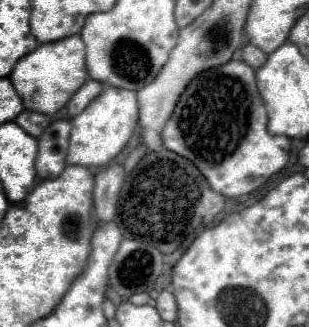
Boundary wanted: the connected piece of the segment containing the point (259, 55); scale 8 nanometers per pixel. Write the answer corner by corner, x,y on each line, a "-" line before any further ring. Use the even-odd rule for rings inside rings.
253,44
243,46
241,52
243,52
243,60
255,70
259,70
259,66
263,66
263,62
267,60
267,54
263,50
259,50
257,46
253,46

